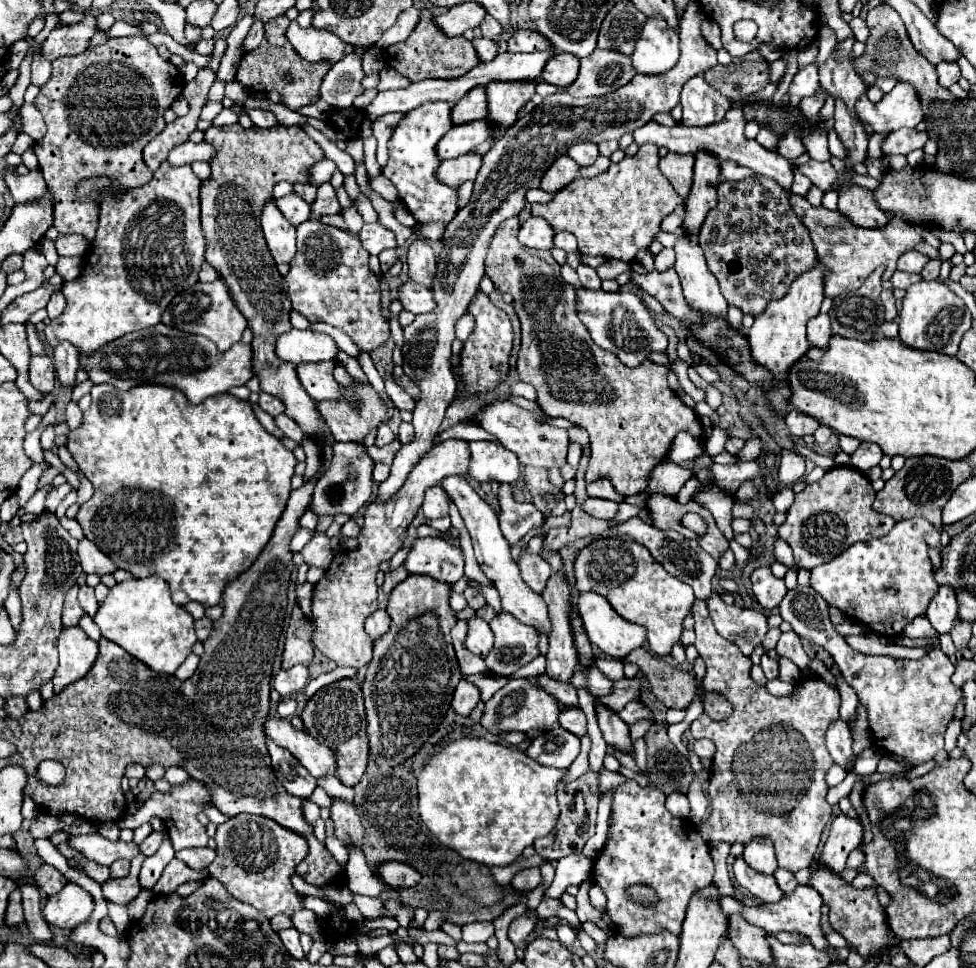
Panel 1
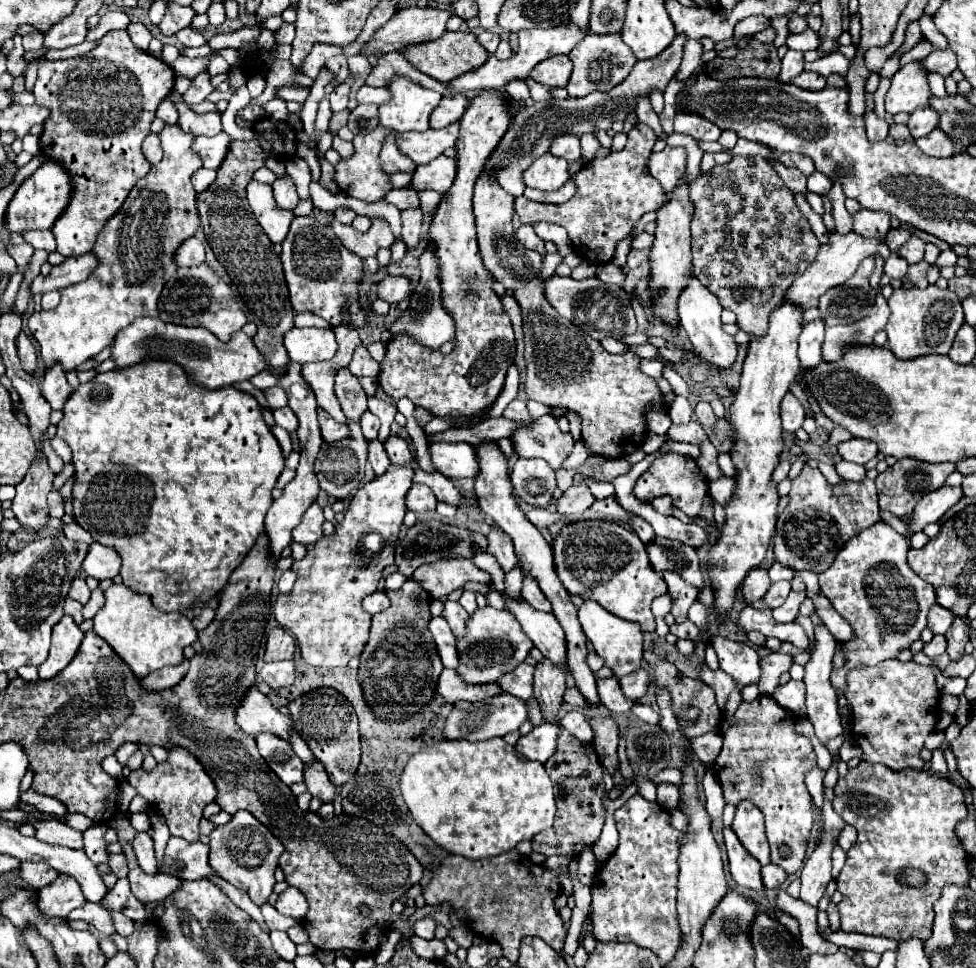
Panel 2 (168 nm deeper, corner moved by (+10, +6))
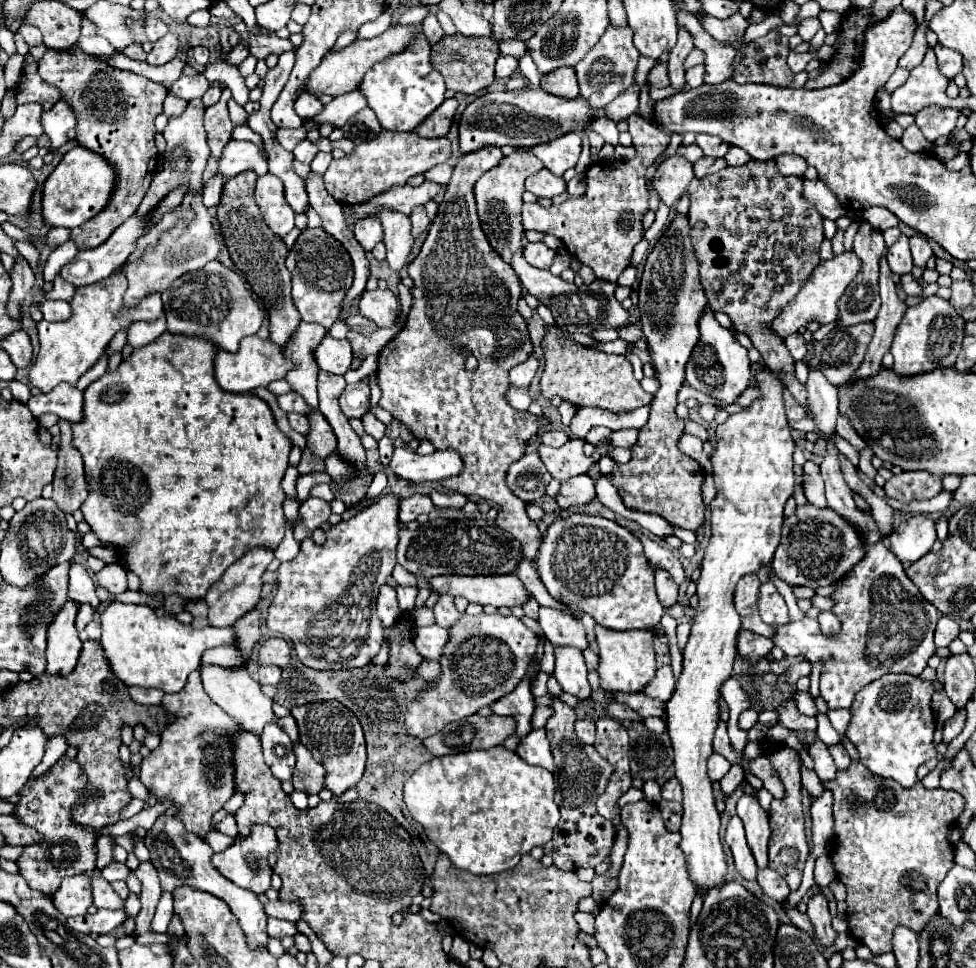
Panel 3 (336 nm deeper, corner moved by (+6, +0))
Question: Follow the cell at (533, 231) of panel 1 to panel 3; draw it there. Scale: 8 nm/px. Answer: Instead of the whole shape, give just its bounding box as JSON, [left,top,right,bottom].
[523,242,555,268]

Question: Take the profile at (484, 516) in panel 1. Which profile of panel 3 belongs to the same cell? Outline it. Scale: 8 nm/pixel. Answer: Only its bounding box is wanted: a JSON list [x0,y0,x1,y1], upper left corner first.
[553,646,591,700]

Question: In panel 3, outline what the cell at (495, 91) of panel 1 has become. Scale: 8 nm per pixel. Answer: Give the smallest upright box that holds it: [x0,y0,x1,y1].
[377,146,545,562]

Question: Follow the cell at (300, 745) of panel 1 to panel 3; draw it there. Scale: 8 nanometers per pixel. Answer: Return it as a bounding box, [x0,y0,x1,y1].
[201,666,277,734]

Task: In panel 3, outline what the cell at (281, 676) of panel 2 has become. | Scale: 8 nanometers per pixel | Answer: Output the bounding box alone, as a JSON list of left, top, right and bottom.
[259,666,281,686]

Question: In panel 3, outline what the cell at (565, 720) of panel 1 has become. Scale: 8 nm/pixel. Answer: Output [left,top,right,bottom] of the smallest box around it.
[575,720,595,744]

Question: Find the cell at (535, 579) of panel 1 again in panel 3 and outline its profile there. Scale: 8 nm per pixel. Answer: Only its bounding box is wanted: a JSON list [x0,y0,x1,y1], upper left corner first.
[537,606,587,650]

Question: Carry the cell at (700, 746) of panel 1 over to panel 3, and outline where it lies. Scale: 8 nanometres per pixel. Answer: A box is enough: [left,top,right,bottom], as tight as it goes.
[707,752,731,782]

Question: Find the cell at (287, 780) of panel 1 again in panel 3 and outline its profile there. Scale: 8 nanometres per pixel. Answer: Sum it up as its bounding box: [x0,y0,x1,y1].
[261,722,295,782]

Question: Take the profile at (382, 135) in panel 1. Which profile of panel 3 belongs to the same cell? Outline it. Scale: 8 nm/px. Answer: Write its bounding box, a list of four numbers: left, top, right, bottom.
[343,108,381,144]

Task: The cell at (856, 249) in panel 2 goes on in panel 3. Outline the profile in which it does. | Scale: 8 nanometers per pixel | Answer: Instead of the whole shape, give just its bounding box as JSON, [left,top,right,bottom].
[773,250,861,338]

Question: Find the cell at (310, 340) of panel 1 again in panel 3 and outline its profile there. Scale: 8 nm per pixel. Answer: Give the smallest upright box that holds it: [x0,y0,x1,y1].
[313,336,351,374]

